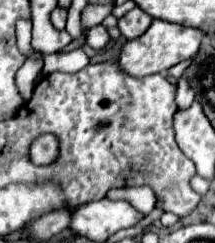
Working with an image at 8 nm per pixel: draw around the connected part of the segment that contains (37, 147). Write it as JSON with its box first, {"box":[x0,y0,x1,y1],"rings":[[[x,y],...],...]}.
{"box":[31,134,57,166],"rings":[[[45,134],[39,136],[33,144],[31,144],[31,162],[37,166],[49,164],[57,158],[57,138],[53,134]]]}

